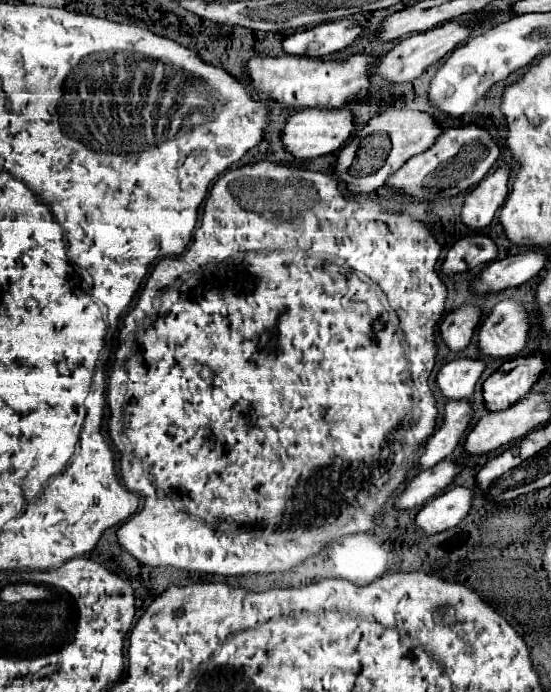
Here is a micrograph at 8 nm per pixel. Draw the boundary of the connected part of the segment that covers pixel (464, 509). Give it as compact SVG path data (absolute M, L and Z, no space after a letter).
M453 487L439 497L431 499L419 513L417 513L417 525L427 533L441 533L445 529L451 529L461 523L471 511L475 499L475 489L469 487Z

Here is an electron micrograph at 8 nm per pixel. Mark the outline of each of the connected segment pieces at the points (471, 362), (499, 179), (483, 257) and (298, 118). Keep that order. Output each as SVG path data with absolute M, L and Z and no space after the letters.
M469 357L455 359L439 371L437 385L443 391L443 395L447 395L447 399L471 397L483 369L485 363L481 359L469 359Z
M501 165L467 195L461 211L461 221L467 227L481 231L491 223L493 215L509 195L509 175L511 165Z
M471 233L455 241L441 265L443 273L461 273L497 257L497 245L483 233Z
M347 107L341 109L303 109L289 117L285 129L283 129L283 145L293 157L297 159L315 159L321 155L335 153L339 147L343 147L345 141L349 141L355 133L353 113Z

